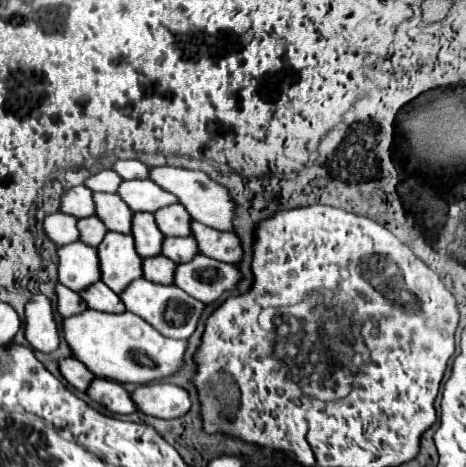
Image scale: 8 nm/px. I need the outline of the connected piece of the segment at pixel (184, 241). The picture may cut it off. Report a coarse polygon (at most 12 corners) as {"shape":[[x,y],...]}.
{"shape":[[167,237],[163,255],[189,263],[199,247],[193,237]]}

